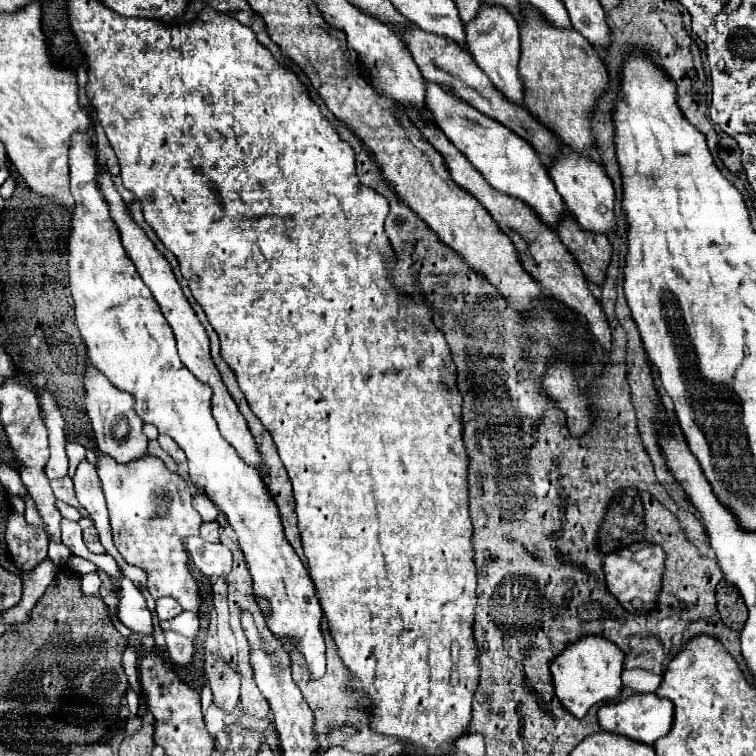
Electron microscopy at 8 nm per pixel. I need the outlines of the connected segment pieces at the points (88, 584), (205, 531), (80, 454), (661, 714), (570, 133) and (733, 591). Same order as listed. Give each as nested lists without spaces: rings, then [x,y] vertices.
[[[96,572],[82,576],[82,592],[84,594],[88,594],[88,596],[98,594],[98,588],[100,588],[100,578],[98,578]]]
[[[214,520],[214,522],[204,522],[202,524],[202,538],[206,540],[206,542],[220,542],[220,536],[218,536],[218,522]]]
[[[74,442],[66,444],[66,454],[68,454],[68,460],[70,460],[70,468],[78,468],[78,464],[82,460],[86,460],[86,448],[80,446],[80,444],[74,444]]]
[[[634,694],[626,700],[620,700],[614,704],[604,704],[598,710],[598,722],[600,722],[602,730],[606,730],[606,732],[622,734],[622,736],[628,736],[628,738],[634,738],[638,742],[652,746],[658,738],[662,738],[670,732],[672,722],[674,722],[674,708],[672,708],[670,700],[662,700],[656,694]]]
[[[530,4],[522,10],[520,24],[520,78],[524,84],[524,108],[554,136],[572,146],[572,150],[596,152],[594,138],[588,130],[594,100],[608,86],[608,72],[592,48],[592,44],[576,30],[562,30],[550,26],[542,14]]]
[[[726,580],[720,582],[720,586],[716,586],[716,608],[718,608],[718,614],[722,618],[722,622],[740,632],[744,622],[746,622],[746,604],[738,592],[738,588]]]

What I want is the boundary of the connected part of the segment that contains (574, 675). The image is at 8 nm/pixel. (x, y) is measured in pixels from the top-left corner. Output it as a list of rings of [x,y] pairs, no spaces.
[[[582,636],[574,642],[568,642],[564,652],[558,654],[554,660],[550,660],[554,692],[570,714],[574,714],[576,718],[584,718],[590,706],[620,696],[622,664],[624,652],[616,644],[612,644],[602,636]]]

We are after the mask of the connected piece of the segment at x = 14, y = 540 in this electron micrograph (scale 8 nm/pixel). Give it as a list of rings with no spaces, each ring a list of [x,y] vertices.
[[[10,514],[6,528],[6,544],[12,562],[20,574],[30,574],[48,556],[48,538],[44,528],[28,524],[24,514]]]

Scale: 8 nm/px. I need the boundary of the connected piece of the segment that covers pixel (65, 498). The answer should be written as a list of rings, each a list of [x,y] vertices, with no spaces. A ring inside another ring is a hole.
[[[66,478],[66,480],[56,480],[52,486],[54,486],[56,496],[62,498],[62,502],[76,506],[76,508],[82,512],[82,516],[88,516],[88,512],[86,512],[86,510],[82,508],[82,504],[76,500],[76,496],[74,496],[74,486],[72,486],[72,484],[74,484],[74,482],[72,482],[70,478]]]

